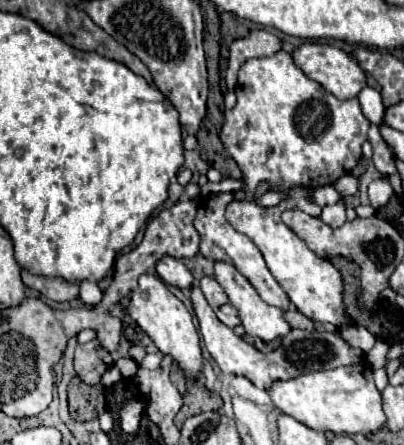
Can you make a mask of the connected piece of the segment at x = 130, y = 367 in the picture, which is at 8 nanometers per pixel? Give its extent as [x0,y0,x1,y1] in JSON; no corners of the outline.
[115,357,137,377]

